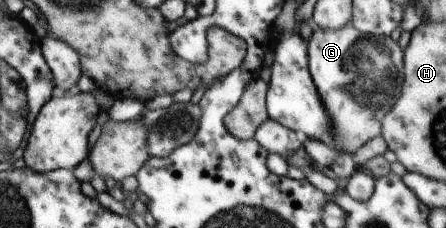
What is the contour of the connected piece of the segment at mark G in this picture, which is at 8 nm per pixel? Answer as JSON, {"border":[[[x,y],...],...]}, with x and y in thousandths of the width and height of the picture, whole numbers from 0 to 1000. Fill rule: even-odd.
{"border":[[[700,88],[693,110],[700,145],[688,180],[691,298],[742,531],[742,588],[724,623],[753,658],[794,671],[825,610],[854,592],[861,500],[897,425],[904,224],[874,158],[823,158],[785,101],[758,132],[722,127]]]}

